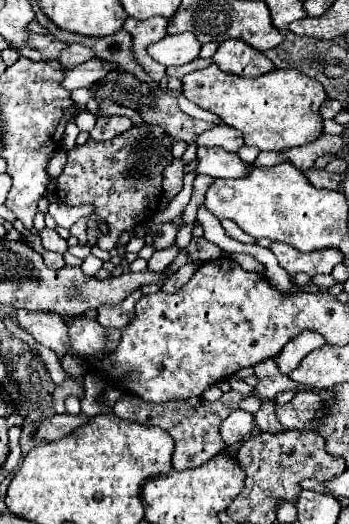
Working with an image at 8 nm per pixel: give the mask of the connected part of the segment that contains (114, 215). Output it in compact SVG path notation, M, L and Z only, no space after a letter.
M150 123L132 125L130 131L120 133L118 137L114 137L110 141L88 139L82 147L74 147L68 151L68 163L62 171L62 175L56 179L56 197L66 205L94 203L96 215L102 217L110 225L110 233L100 235L98 247L104 251L110 251L110 249L114 249L120 233L150 221L152 215L158 211L160 197L162 197L162 171L174 159L172 145L174 145L174 139L160 125L150 125Z

